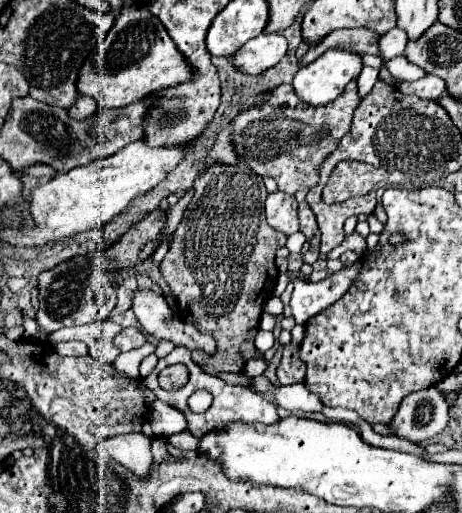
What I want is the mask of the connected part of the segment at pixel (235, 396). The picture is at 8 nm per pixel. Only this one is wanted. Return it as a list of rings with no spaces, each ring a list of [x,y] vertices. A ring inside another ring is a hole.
[[[176,346],[166,358],[162,358],[162,360],[156,364],[154,372],[144,378],[144,384],[158,396],[158,400],[162,400],[162,402],[166,402],[168,406],[172,406],[172,408],[184,412],[186,422],[188,422],[188,430],[190,430],[196,438],[202,438],[202,436],[206,436],[208,432],[214,432],[214,430],[224,430],[230,422],[244,422],[244,424],[262,422],[262,424],[274,424],[274,422],[278,420],[278,412],[276,412],[276,408],[274,408],[274,402],[270,402],[266,396],[254,394],[254,390],[244,388],[244,386],[226,384],[222,378],[206,374],[200,366],[196,366],[196,364],[192,362],[190,352],[188,352],[188,350],[182,350],[182,348],[178,348],[178,346]],[[172,364],[184,364],[184,366],[188,368],[188,372],[190,372],[190,380],[188,380],[188,384],[186,384],[184,388],[174,390],[174,392],[166,392],[166,390],[162,390],[162,388],[158,386],[158,374],[160,374],[160,370],[164,370],[166,366],[172,366]],[[196,390],[208,390],[208,392],[214,396],[212,406],[210,406],[204,414],[194,414],[194,412],[190,412],[190,408],[188,408],[188,404],[186,404],[188,396],[190,396],[192,392],[196,392]]]

